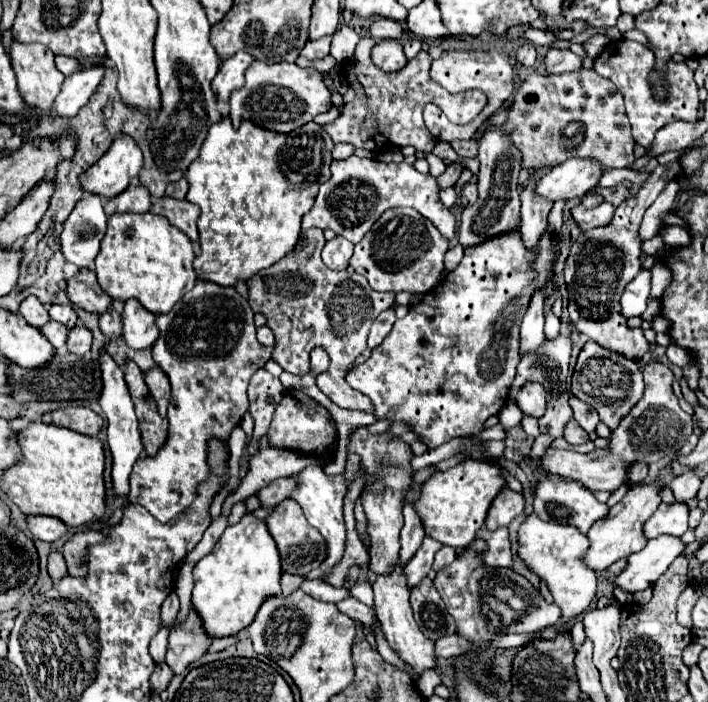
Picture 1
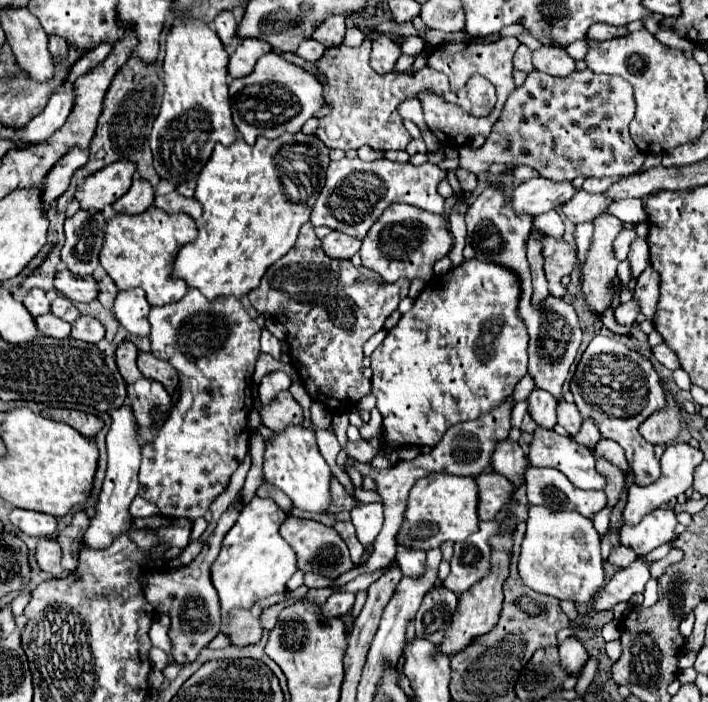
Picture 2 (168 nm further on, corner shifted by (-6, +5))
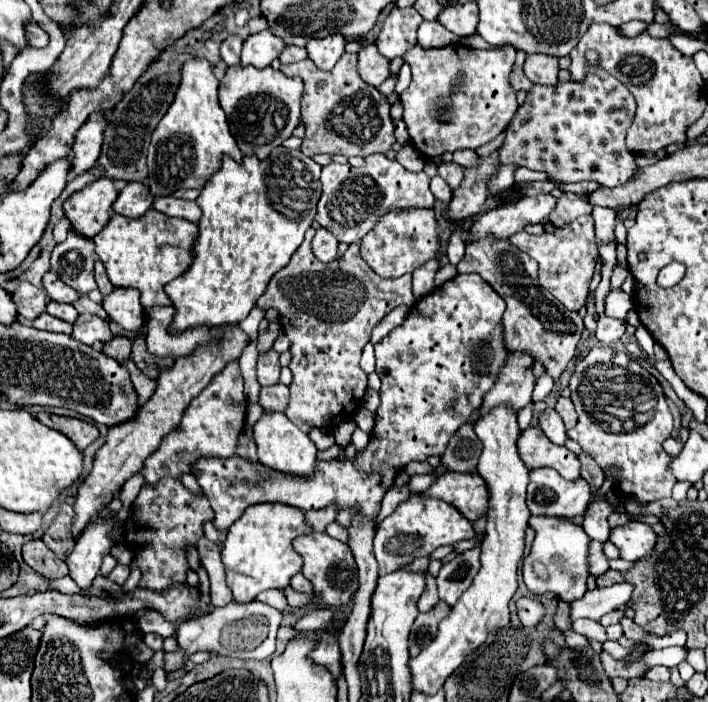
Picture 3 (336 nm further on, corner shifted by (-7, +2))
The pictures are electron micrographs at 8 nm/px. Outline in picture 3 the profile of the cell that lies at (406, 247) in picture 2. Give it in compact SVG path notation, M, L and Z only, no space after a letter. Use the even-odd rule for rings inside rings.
M412 208L386 214L380 218L380 226L372 230L360 242L360 252L366 264L382 278L398 278L400 274L414 272L418 266L428 262L428 258L436 258L440 252L438 238L438 220L433 209Z

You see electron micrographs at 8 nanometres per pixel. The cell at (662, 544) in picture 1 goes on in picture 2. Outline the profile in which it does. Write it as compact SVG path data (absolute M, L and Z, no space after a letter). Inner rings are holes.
M635 559L629 567L619 569L609 583L601 591L597 591L595 601L591 601L591 609L595 613L609 611L621 601L629 601L631 595L643 593L645 583L649 581L649 565Z

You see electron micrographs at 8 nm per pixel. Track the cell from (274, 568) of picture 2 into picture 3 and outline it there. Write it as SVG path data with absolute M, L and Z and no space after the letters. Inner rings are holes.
M280 502L254 504L236 520L222 546L222 564L226 570L226 584L234 594L234 602L248 604L268 588L286 588L290 578L300 572L302 558L292 550L292 540L312 528L304 522L304 512Z

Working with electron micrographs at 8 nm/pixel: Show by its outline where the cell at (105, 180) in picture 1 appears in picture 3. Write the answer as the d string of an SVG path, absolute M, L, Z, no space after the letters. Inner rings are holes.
M98 178L64 202L64 214L76 232L92 238L110 220L110 210L118 194L112 178Z

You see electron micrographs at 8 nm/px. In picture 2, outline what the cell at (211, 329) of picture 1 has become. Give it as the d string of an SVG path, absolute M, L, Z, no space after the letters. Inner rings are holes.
M189 289L179 303L151 307L151 353L159 359L173 363L179 371L181 393L179 401L167 417L165 425L157 431L155 439L141 443L141 469L139 469L139 495L155 503L165 517L197 519L205 517L211 501L221 495L229 477L239 467L249 451L247 417L253 409L251 371L259 355L261 329L249 319L247 311L235 297L207 301L199 291Z

